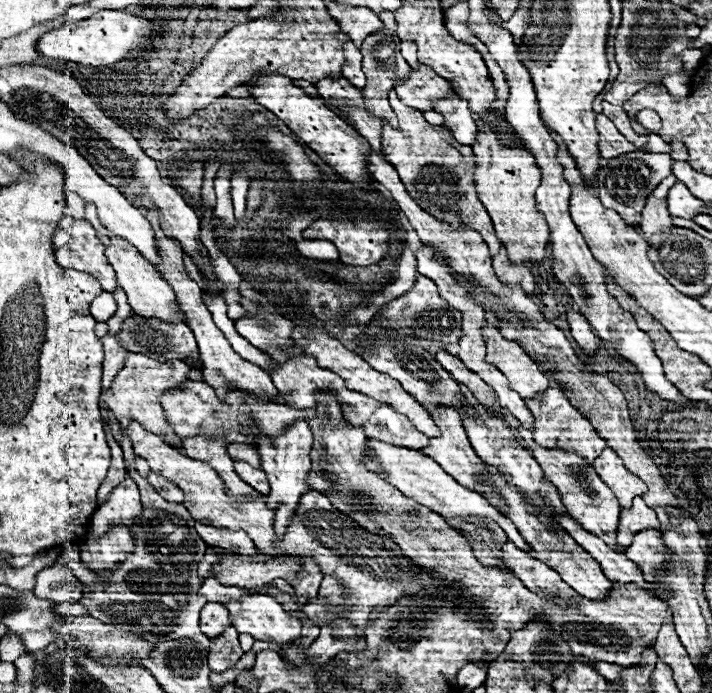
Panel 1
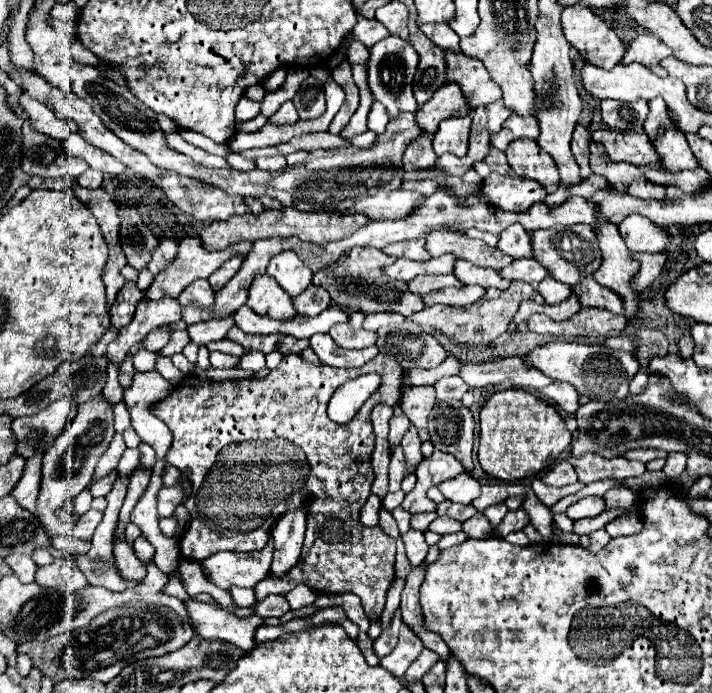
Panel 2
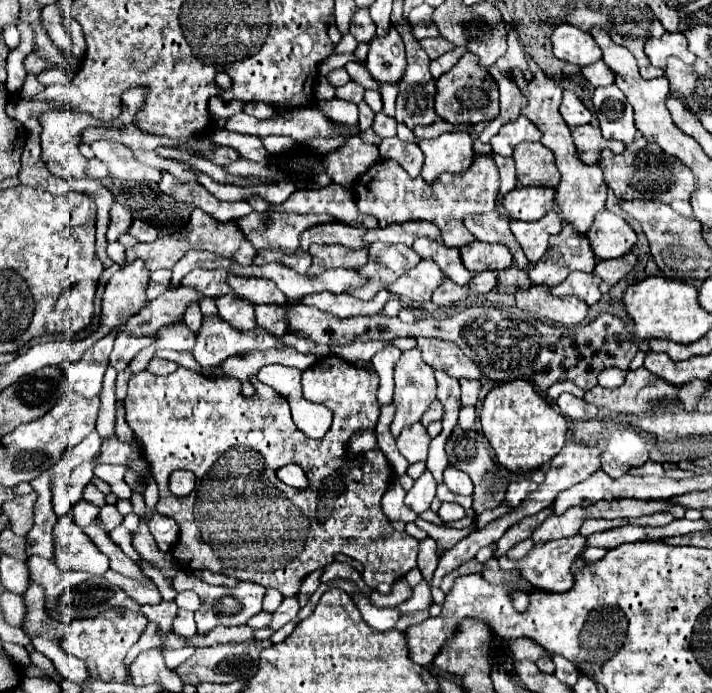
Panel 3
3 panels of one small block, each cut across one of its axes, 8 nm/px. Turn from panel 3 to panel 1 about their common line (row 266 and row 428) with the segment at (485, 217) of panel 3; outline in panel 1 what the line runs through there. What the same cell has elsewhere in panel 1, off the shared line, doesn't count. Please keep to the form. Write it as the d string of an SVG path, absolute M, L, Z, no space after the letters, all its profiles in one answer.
M518 426L520 438L524 440L526 448L532 450L532 456L538 460L538 464L544 470L544 480L552 482L558 492L562 494L562 502L568 508L568 512L572 514L574 520L578 520L584 530L588 530L590 534L602 538L606 544L610 544L610 548L616 548L618 554L624 554L626 548L618 546L616 542L616 532L618 532L618 520L620 520L620 506L616 496L612 494L612 490L598 478L598 474L594 472L594 468L590 464L586 464L578 454L572 452L564 452L564 450L550 450L544 446L538 446L532 440L532 430Z

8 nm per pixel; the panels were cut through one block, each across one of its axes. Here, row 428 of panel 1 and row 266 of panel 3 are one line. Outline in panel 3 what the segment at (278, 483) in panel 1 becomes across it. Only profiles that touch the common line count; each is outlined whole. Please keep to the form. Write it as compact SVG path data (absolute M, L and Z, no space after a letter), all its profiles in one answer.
M298 250L294 256L284 256L284 266L296 270L298 274L306 274L308 268L310 268L310 264L312 264L312 258L304 250Z

